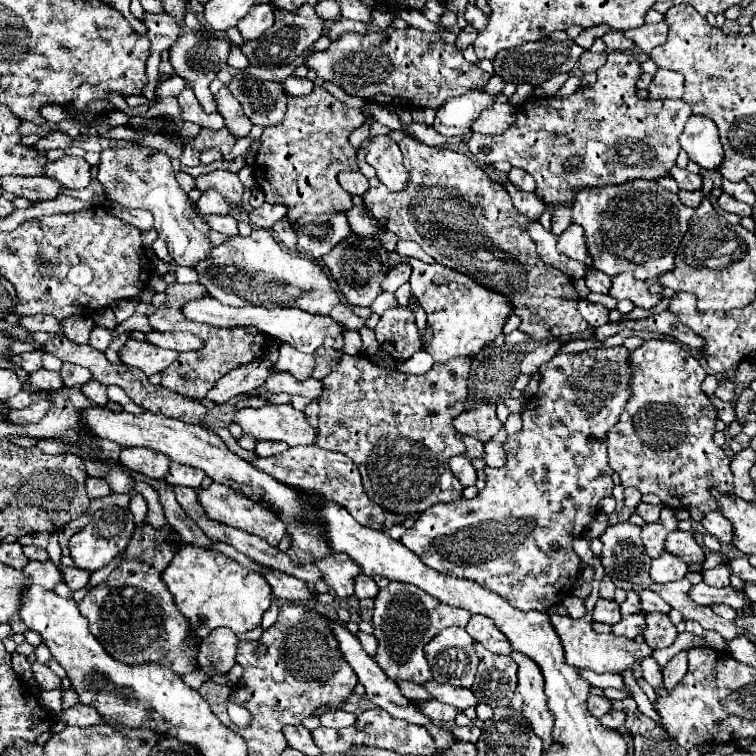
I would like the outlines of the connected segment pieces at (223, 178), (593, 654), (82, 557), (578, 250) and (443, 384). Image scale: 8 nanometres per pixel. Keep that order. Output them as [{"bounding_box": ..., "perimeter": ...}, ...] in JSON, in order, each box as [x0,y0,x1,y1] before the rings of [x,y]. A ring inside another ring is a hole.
[{"bounding_box":[196,169,244,211],"perimeter":[[[222,169],[212,171],[212,173],[208,173],[208,175],[198,177],[198,179],[196,179],[196,187],[202,189],[202,191],[206,191],[206,189],[210,189],[210,187],[216,189],[216,191],[220,191],[234,207],[238,207],[238,211],[244,211],[244,207],[242,207],[244,185],[242,185],[242,181],[238,179],[236,173],[232,173],[232,171],[222,171]]]},{"bounding_box":[548,611,652,673],"perimeter":[[[548,611],[550,623],[554,627],[554,631],[560,637],[560,643],[564,647],[564,655],[566,655],[566,663],[578,669],[592,669],[596,673],[622,673],[626,667],[632,669],[634,661],[640,661],[648,655],[652,655],[652,649],[646,643],[638,643],[632,639],[622,639],[618,635],[612,637],[612,633],[596,633],[592,629],[592,621],[588,621],[588,615],[584,615],[582,619],[570,619],[564,615],[558,615],[556,611]]]},{"bounding_box":[68,505,134,573],"perimeter":[[[116,505],[104,507],[92,515],[88,525],[84,525],[78,533],[72,535],[72,539],[68,543],[70,557],[74,559],[74,565],[78,569],[94,573],[94,571],[106,567],[116,555],[120,555],[126,549],[126,545],[132,537],[132,531],[134,531],[134,517],[128,507],[124,507],[124,509],[116,507]]]},{"bounding_box":[558,223,592,265],"perimeter":[[[572,223],[560,237],[558,237],[558,251],[564,253],[570,259],[582,261],[586,265],[592,265],[592,257],[586,249],[586,241],[584,241],[584,233],[582,227]]]},{"bounding_box":[316,355,470,513],"perimeter":[[[342,355],[328,377],[322,379],[324,397],[320,397],[318,439],[316,445],[330,451],[340,451],[350,457],[360,469],[366,495],[394,513],[422,513],[436,503],[456,501],[462,497],[462,485],[448,467],[448,459],[462,455],[462,435],[454,429],[452,419],[464,411],[468,395],[466,383],[470,359],[456,357],[446,365],[434,365],[424,375],[408,375],[396,369],[386,371],[364,355]]]}]

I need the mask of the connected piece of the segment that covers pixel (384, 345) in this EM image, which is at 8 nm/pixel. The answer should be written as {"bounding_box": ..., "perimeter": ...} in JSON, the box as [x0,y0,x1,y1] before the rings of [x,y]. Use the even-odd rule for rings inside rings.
{"bounding_box":[374,307,422,363],"perimeter":[[[408,307],[384,311],[374,333],[380,349],[386,355],[390,355],[396,363],[408,361],[416,351],[420,351],[422,345],[420,333],[414,323],[414,315]]]}

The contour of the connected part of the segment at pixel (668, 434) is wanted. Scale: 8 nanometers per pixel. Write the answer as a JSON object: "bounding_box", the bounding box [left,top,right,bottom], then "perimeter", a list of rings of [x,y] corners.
{"bounding_box":[608,339,734,513],"perimeter":[[[650,339],[650,341],[644,341],[642,347],[638,347],[632,355],[630,355],[630,369],[632,369],[632,381],[630,381],[630,389],[632,389],[632,397],[626,405],[626,409],[622,411],[618,423],[610,429],[608,433],[608,463],[610,467],[620,475],[620,485],[622,487],[636,487],[642,495],[646,493],[654,493],[660,497],[662,505],[670,507],[670,509],[688,509],[688,507],[698,507],[702,513],[710,513],[710,511],[716,511],[718,509],[718,501],[716,497],[710,493],[712,489],[718,489],[720,493],[724,495],[730,495],[734,493],[734,483],[732,483],[732,471],[730,471],[730,459],[728,455],[724,453],[724,449],[720,449],[714,441],[712,441],[712,435],[714,435],[714,423],[716,423],[716,409],[712,405],[712,401],[704,395],[704,391],[700,389],[704,377],[706,377],[706,371],[704,367],[698,363],[698,359],[694,359],[688,351],[684,351],[680,345],[676,345],[674,341],[668,341],[668,339]]]}

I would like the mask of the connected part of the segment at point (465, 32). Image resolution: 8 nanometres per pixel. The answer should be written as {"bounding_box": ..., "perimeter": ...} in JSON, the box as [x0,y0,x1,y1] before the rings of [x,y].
{"bounding_box":[456,27,478,49],"perimeter":[[[464,27],[462,29],[462,33],[458,35],[458,41],[456,41],[456,45],[460,45],[460,49],[466,49],[466,45],[470,45],[470,43],[474,43],[474,39],[476,39],[476,35],[478,35],[478,31],[474,29],[474,27]]]}

